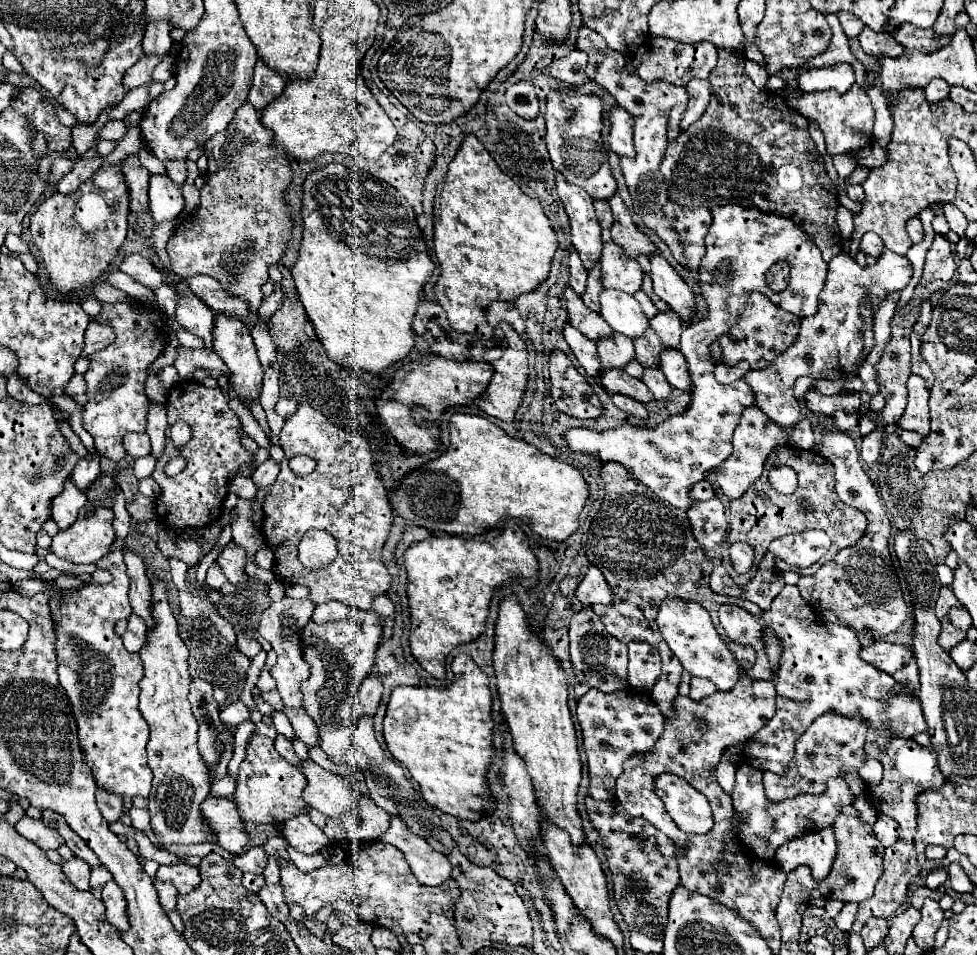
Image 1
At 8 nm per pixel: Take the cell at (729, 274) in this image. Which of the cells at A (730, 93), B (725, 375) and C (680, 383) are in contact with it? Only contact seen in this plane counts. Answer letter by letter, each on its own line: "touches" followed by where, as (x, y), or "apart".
A: touches (779, 216)
B: touches (722, 382)
C: touches (688, 368)

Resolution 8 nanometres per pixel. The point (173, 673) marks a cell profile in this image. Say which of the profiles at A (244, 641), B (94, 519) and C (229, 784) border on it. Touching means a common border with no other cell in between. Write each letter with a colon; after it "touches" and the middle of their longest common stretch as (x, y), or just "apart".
A: apart
B: apart
C: touches (210, 787)

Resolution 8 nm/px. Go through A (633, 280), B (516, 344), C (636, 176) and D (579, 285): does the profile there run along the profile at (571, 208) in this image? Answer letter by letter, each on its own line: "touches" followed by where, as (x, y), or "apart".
A: touches (601, 253)
B: apart
C: apart
D: touches (580, 258)

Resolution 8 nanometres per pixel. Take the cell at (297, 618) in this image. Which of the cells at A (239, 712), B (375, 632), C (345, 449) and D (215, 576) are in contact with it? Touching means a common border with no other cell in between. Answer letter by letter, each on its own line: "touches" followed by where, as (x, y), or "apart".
A: apart
B: touches (305, 660)
C: touches (310, 601)
D: apart

